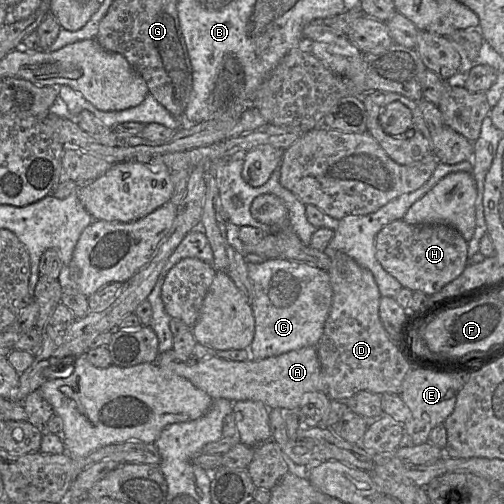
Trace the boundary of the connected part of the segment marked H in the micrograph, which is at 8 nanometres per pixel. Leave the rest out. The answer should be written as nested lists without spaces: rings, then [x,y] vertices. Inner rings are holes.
[[[403,219],[384,226],[375,240],[375,253],[383,269],[397,279],[402,287],[431,296],[459,277],[468,265],[468,242],[454,228],[445,224],[411,225]]]

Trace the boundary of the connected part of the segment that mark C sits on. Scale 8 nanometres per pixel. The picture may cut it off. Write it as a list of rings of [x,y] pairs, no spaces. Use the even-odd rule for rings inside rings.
[[[284,258],[263,263],[246,263],[253,284],[251,307],[255,318],[255,334],[249,347],[250,360],[262,360],[283,353],[316,346],[323,334],[324,323],[333,291],[327,271],[303,262]]]

